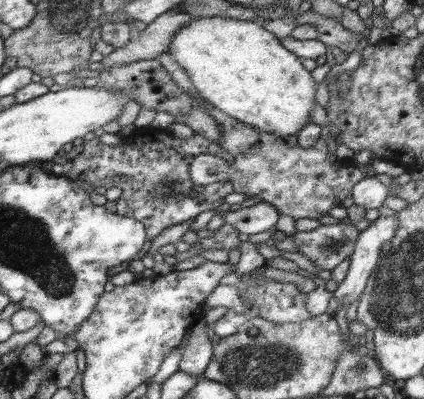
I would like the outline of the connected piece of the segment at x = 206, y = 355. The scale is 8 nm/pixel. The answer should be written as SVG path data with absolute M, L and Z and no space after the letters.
M202 316L202 322L194 324L194 332L190 332L190 336L186 338L188 345L184 348L184 351L181 353L181 360L179 365L179 370L186 374L192 374L192 376L202 377L208 364L212 362L213 358L213 346L215 340L210 340L210 337L207 334L206 320Z

